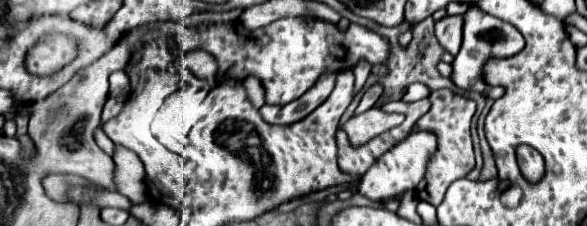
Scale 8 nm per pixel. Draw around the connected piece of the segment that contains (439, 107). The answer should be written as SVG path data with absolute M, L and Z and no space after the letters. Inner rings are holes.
M449 89L433 91L429 95L429 101L431 101L431 109L419 119L419 123L415 123L411 133L431 131L437 137L437 151L429 159L429 165L425 169L425 179L423 179L425 185L419 183L415 193L421 201L439 205L445 197L447 187L453 181L467 177L467 173L475 167L475 153L473 153L473 141L471 141L471 117L475 115L475 101L455 95Z

